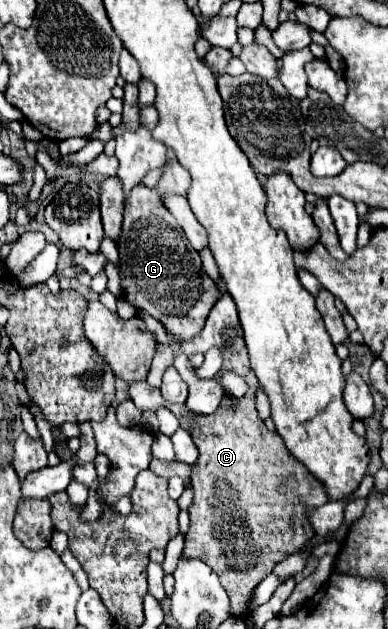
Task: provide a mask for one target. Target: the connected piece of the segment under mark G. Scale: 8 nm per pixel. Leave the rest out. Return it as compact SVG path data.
M137 185L131 189L129 197L125 197L123 227L117 239L117 249L125 301L159 319L177 343L191 341L199 335L211 307L221 299L223 291L201 269L199 253L189 245L189 239L181 233L181 227L163 207L153 189Z

